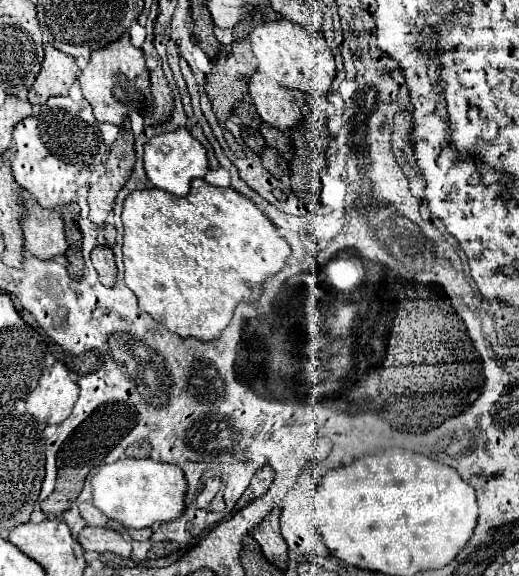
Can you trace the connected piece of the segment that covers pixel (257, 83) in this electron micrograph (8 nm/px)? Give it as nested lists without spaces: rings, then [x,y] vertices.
[[[256,71],[248,81],[248,93],[258,115],[262,117],[262,121],[270,123],[276,129],[290,129],[294,123],[300,121],[300,107],[304,95],[296,89],[272,83],[266,75],[258,73],[260,71]]]

